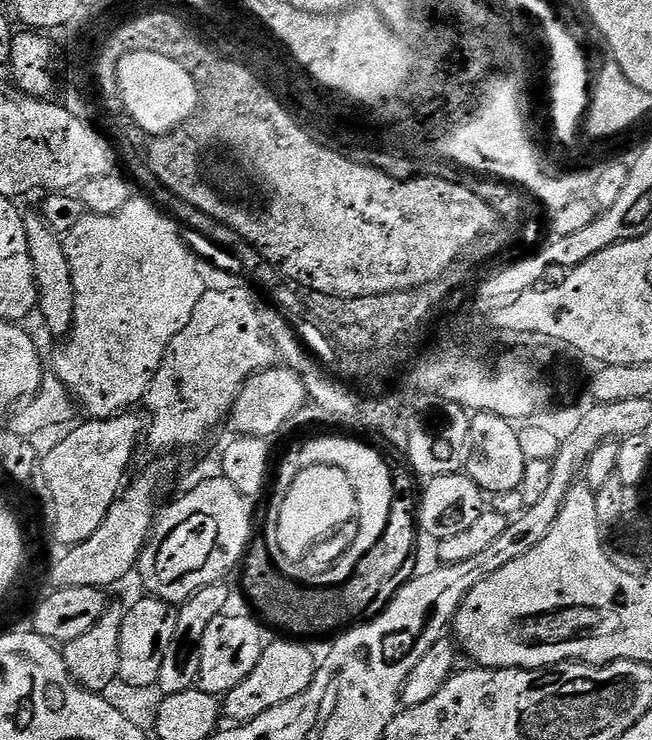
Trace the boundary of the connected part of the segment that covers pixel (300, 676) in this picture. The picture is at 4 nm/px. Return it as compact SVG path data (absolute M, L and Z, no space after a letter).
M276 638L273 642L265 643L262 658L258 658L258 666L234 686L222 700L222 712L225 717L229 716L229 721L236 724L245 724L248 720L258 718L266 710L278 706L282 702L290 702L290 698L298 698L306 686L314 678L318 667L317 657L312 657L312 652L308 648L303 648L303 643L292 638Z

